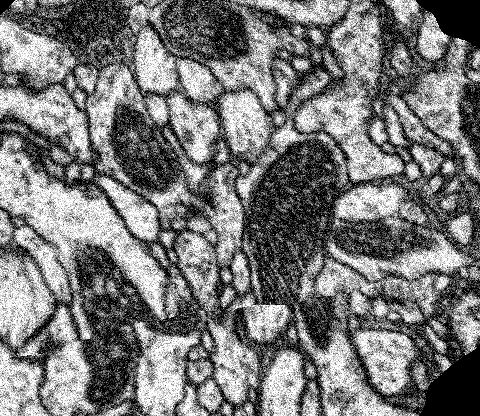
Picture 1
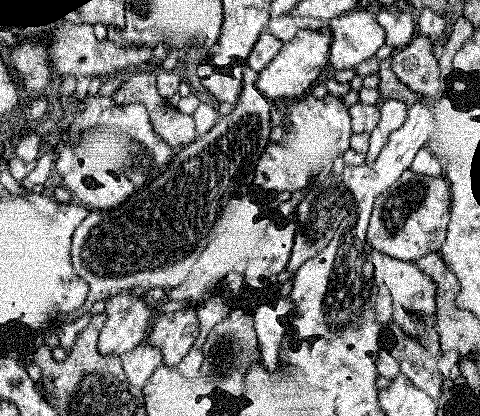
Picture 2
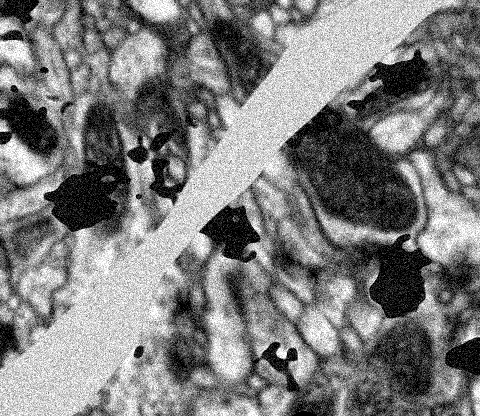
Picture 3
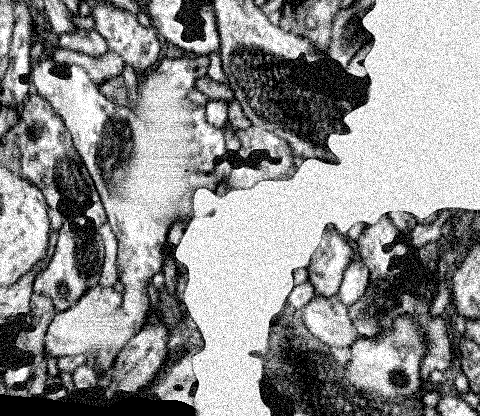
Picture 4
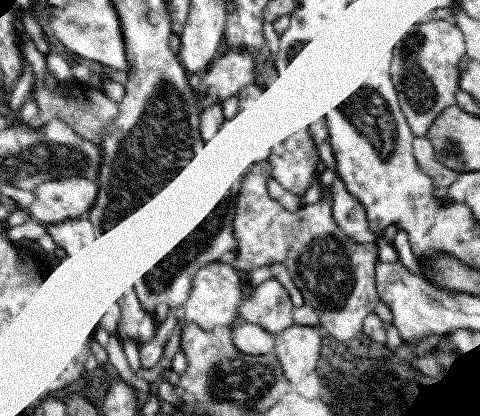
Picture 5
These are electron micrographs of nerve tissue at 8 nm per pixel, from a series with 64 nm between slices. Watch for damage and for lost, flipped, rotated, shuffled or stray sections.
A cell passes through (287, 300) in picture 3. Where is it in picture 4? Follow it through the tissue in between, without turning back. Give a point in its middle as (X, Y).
(299, 296)

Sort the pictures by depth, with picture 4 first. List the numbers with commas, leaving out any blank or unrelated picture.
4, 5, 1, 2, 3

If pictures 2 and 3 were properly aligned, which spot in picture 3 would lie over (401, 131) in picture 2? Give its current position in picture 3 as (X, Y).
(29, 44)

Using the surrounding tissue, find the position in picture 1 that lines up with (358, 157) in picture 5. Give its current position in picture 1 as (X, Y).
(132, 267)

